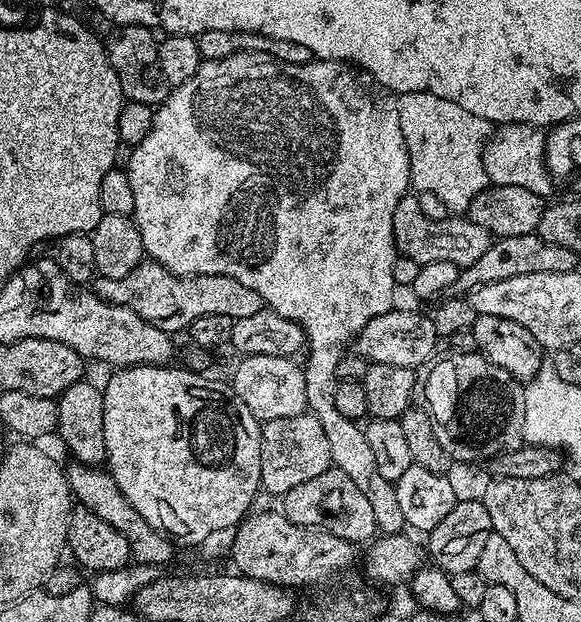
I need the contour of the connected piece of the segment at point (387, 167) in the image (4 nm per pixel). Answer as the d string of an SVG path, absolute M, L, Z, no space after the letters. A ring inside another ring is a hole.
M248 49L233 53L233 57L225 57L221 61L200 62L197 73L189 77L181 86L174 88L162 103L154 108L153 125L149 129L149 137L136 147L130 148L125 170L129 184L133 189L133 218L139 226L144 252L154 262L174 275L224 275L241 281L241 285L249 285L249 289L257 289L261 293L264 304L270 310L289 317L297 325L303 327L307 363L302 364L305 373L305 393L310 414L316 415L325 429L325 437L329 440L329 453L334 467L346 473L361 494L369 501L373 509L373 521L376 532L384 535L400 534L407 527L405 516L401 514L401 505L397 501L394 483L385 481L381 473L377 473L377 464L373 458L373 449L369 449L366 430L356 420L341 417L333 398L337 393L340 381L339 362L343 359L343 350L358 337L361 329L373 321L373 317L381 317L381 313L392 310L396 306L397 288L393 281L393 261L397 254L395 233L393 231L394 214L397 213L397 201L408 194L411 187L411 170L409 169L409 153L405 149L405 137L401 133L401 117L399 116L398 98L387 88L382 87L367 71L362 71L342 59L312 58L305 65L293 65L273 58L266 50Z

